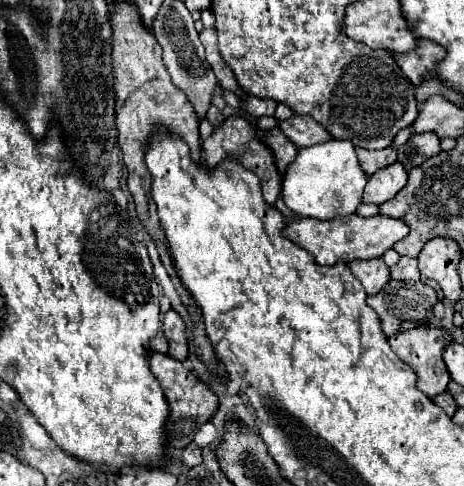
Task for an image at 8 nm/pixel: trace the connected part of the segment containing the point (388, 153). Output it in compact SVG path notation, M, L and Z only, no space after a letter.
M394 146L382 148L378 152L370 152L370 150L364 150L364 148L356 148L356 154L358 154L360 164L362 164L362 168L364 168L364 172L368 176L372 176L376 170L386 168L388 164L396 162L396 148Z

